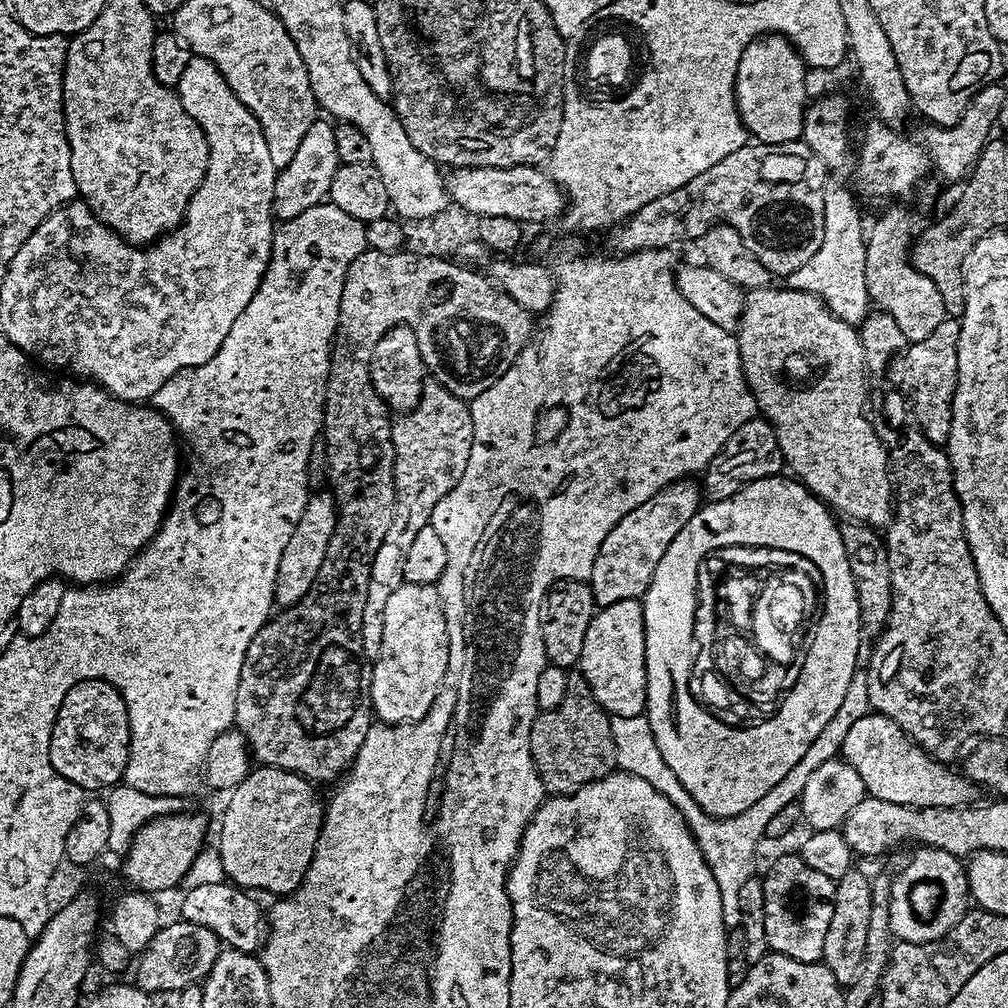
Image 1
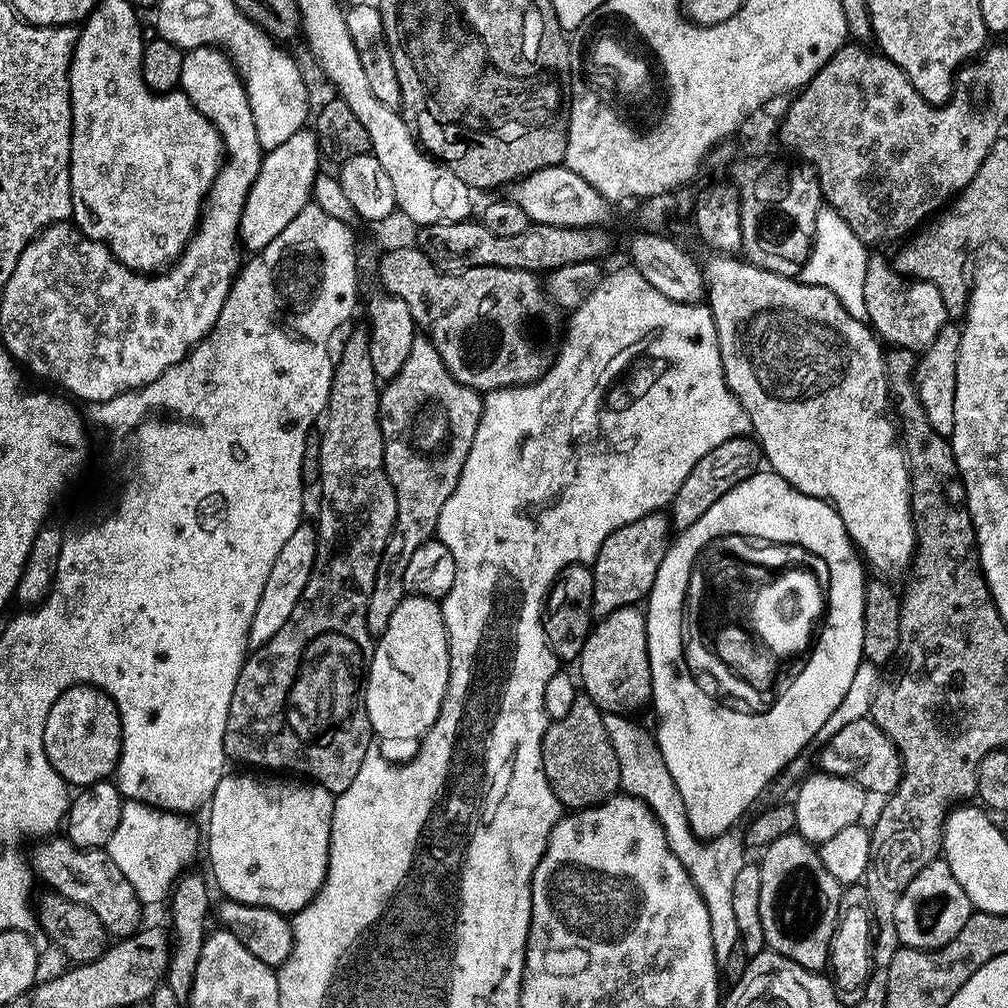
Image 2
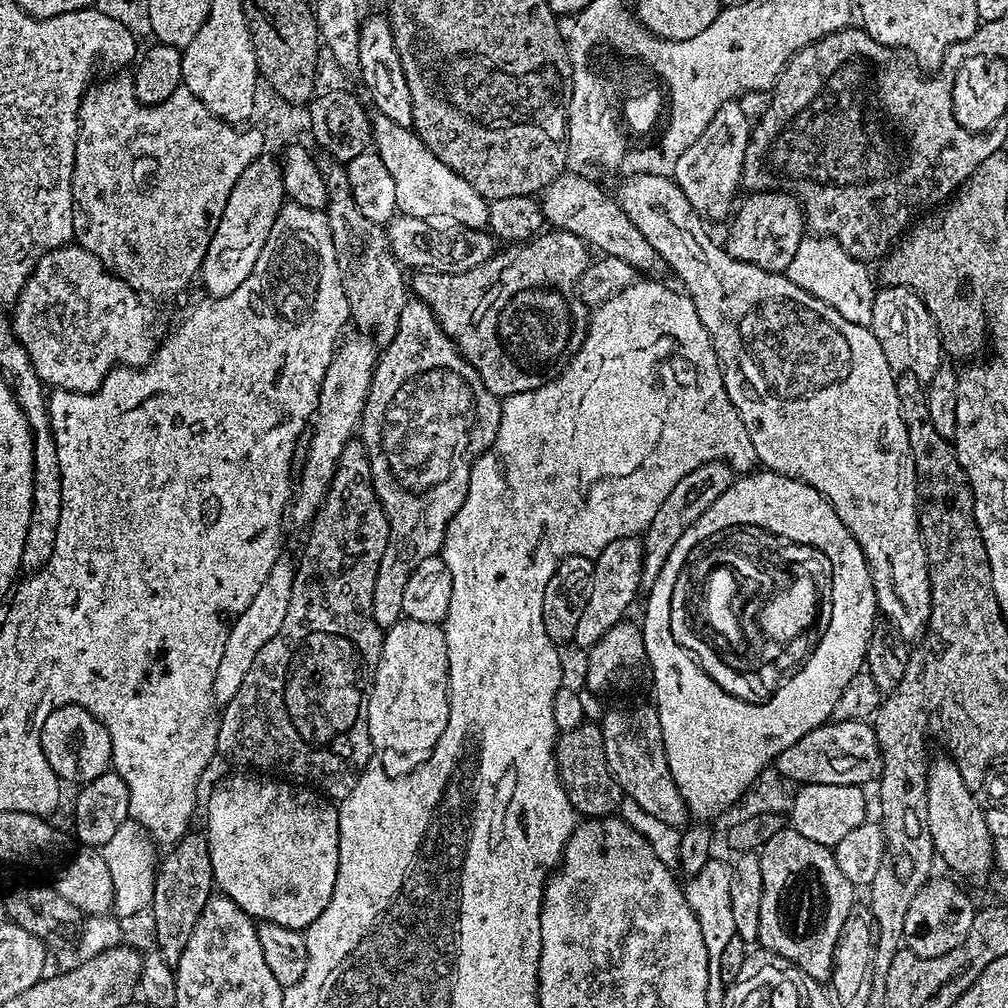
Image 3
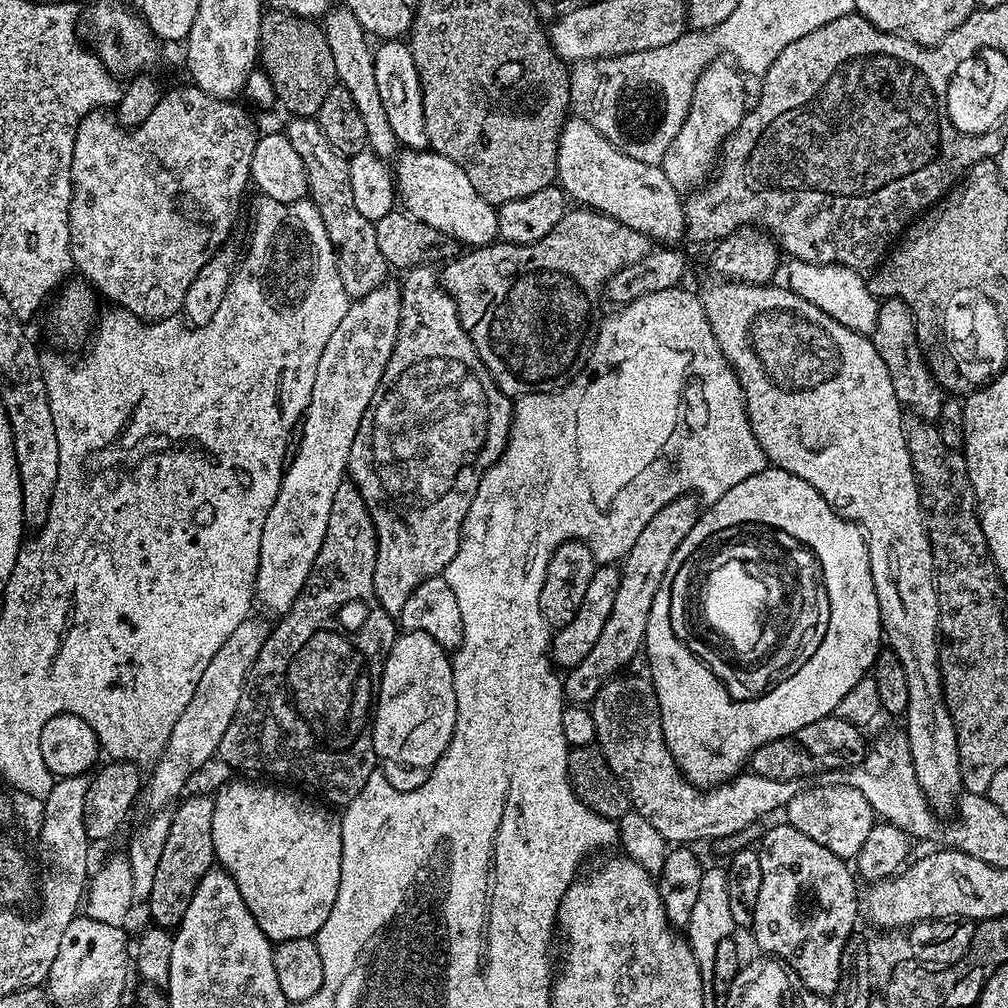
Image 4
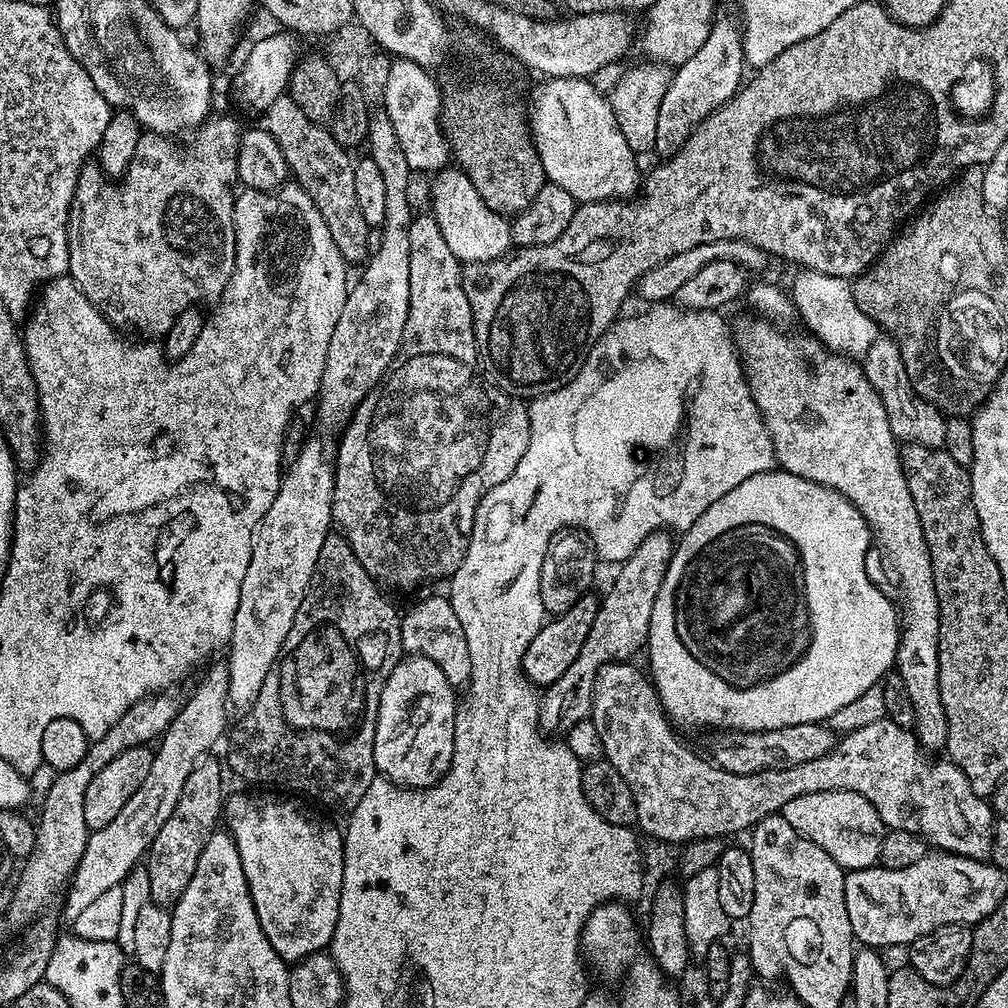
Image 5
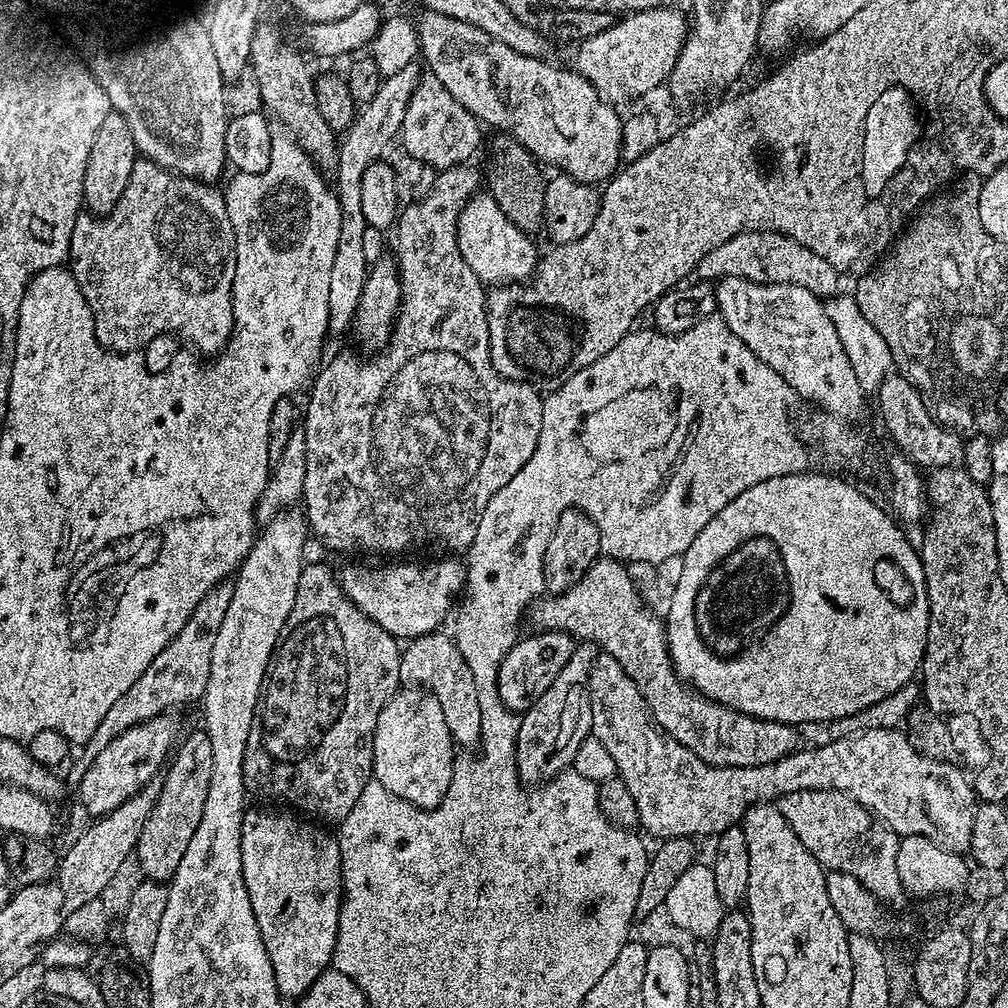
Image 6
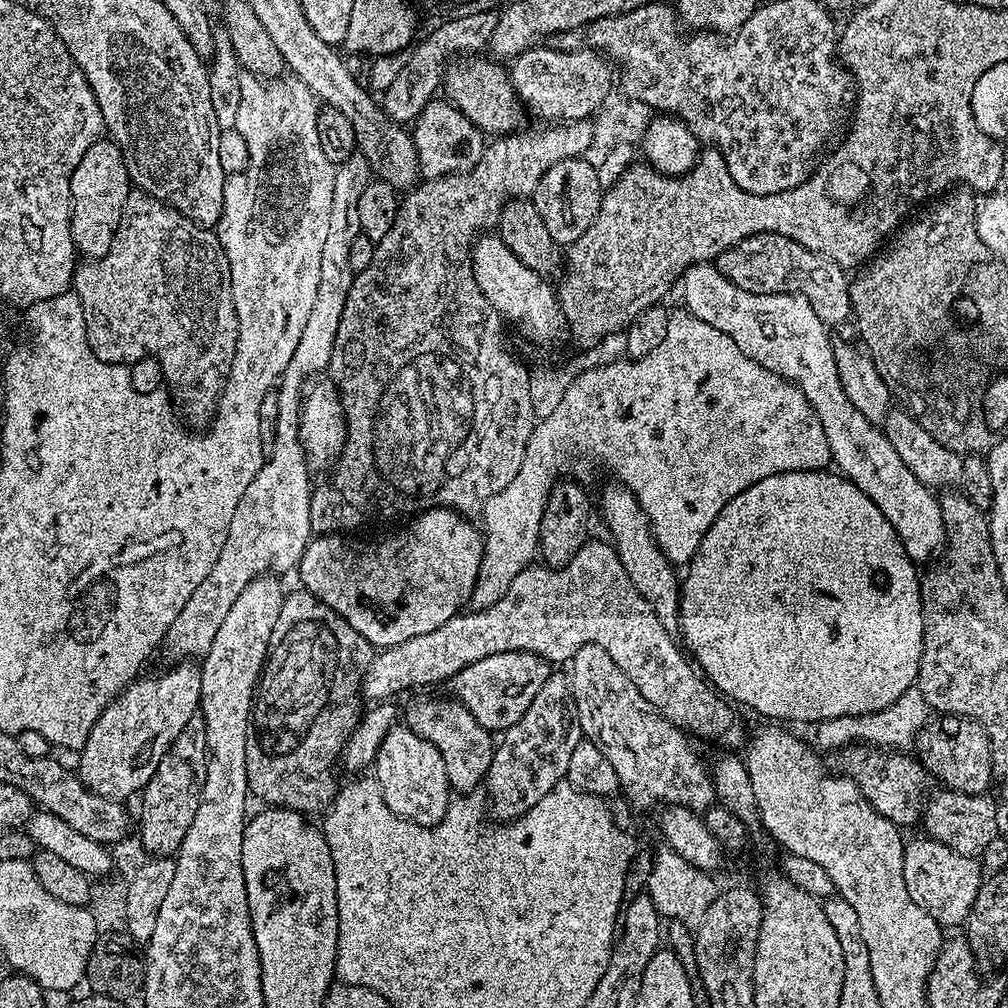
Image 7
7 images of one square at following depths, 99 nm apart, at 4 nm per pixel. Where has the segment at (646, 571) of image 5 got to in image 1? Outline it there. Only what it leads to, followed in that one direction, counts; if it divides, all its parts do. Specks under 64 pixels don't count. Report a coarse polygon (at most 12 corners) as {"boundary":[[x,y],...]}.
{"boundary":[[747,420],[702,473],[709,501],[785,467],[776,429]]}

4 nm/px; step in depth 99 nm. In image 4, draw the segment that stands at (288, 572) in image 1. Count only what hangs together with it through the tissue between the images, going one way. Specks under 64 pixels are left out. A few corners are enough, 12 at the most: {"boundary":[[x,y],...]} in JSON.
{"boundary":[[255,618],[222,642],[151,769],[164,807],[219,753],[269,635]]}

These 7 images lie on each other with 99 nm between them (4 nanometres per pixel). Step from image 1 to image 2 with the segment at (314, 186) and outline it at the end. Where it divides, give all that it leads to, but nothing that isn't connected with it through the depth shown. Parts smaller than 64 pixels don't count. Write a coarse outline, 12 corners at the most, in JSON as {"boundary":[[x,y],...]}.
{"boundary":[[315,131],[264,152],[239,243],[261,252],[312,200]]}

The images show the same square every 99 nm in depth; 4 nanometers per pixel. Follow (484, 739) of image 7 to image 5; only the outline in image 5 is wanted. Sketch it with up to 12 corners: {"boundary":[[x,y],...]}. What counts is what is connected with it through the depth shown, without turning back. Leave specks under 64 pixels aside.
{"boundary":[[447,595],[403,613],[405,653],[467,685],[470,650]]}

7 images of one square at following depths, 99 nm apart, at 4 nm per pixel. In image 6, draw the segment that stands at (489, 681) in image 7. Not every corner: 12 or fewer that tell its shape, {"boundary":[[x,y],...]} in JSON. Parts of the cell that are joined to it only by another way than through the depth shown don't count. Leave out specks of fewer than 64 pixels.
{"boundary":[[559,630],[517,639],[499,666],[517,714],[552,684],[577,641]]}

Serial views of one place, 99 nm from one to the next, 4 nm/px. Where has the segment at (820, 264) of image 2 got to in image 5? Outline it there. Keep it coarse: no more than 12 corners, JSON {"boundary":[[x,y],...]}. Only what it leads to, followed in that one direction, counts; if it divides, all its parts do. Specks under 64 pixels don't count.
{"boundary":[[801,269],[790,299],[820,342],[865,355],[878,325],[847,277]]}

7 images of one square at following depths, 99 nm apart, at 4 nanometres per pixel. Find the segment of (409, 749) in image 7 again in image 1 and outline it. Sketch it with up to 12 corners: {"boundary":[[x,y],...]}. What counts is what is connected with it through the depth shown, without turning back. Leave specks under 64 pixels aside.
{"boundary":[[401,582],[384,601],[373,713],[421,720],[449,664],[440,589]]}

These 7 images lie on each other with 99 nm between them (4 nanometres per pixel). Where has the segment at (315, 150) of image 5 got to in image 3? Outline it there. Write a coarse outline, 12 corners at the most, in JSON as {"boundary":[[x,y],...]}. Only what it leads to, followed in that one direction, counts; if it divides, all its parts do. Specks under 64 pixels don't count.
{"boundary":[[315,159],[352,311],[387,346],[410,298],[385,225],[350,194],[347,167]]}

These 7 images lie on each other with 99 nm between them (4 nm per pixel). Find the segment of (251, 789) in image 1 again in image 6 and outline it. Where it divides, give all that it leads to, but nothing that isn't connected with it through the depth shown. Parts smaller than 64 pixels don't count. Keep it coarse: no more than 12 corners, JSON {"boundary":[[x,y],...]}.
{"boundary":[[245,811],[250,906],[281,997],[332,964],[340,842]]}

